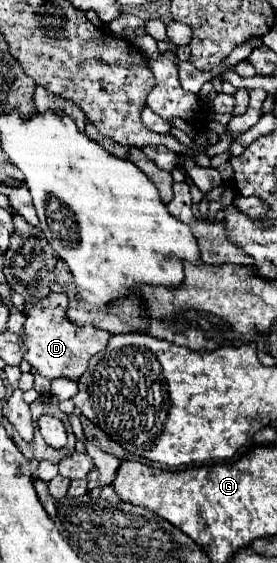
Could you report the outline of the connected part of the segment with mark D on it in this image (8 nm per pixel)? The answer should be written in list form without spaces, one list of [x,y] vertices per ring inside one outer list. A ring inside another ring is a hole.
[[[55,293],[47,295],[39,301],[25,303],[25,329],[23,329],[23,337],[21,337],[21,345],[27,349],[25,361],[29,361],[31,367],[47,379],[67,377],[67,379],[77,381],[85,373],[89,359],[107,347],[107,341],[111,335],[93,325],[77,327],[77,325],[69,323],[65,317],[63,301],[61,301],[61,305],[55,305],[55,303],[57,303]]]

